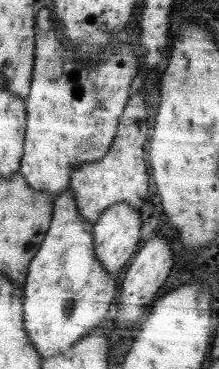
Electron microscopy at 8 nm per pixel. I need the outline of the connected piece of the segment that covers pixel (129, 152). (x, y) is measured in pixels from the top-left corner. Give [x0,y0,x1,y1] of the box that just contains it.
[69,93,148,223]

